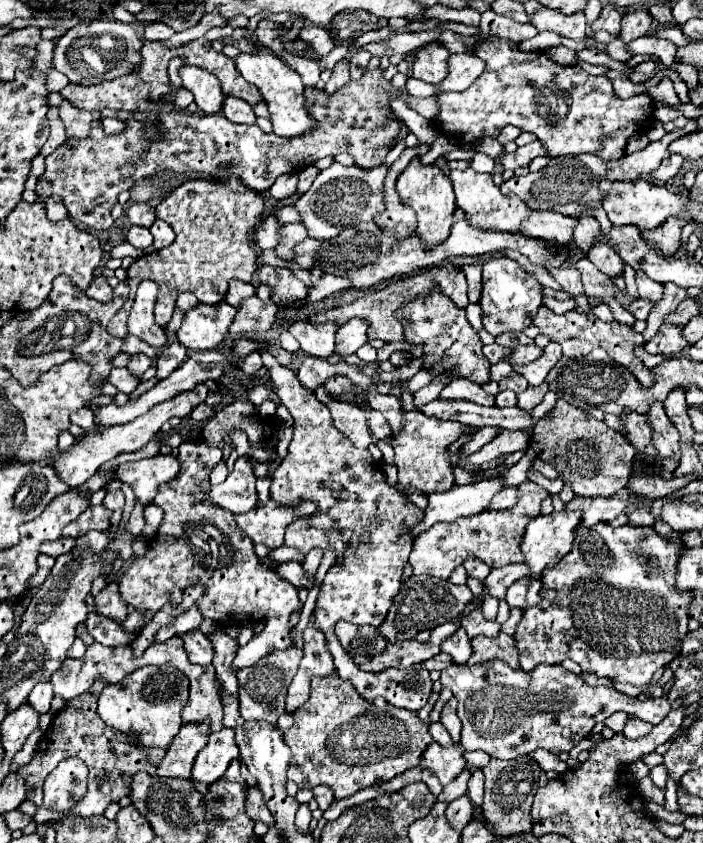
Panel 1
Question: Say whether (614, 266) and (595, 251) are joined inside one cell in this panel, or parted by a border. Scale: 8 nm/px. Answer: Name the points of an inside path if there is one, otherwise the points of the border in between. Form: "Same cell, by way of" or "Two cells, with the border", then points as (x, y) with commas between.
Same cell, by way of (612, 267)

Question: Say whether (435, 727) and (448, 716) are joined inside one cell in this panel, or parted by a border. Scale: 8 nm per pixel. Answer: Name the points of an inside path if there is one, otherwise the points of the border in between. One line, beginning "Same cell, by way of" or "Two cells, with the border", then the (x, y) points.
Two cells, with the border (438, 720), (444, 725), (444, 728), (446, 728), (446, 730), (448, 730), (448, 732), (450, 733), (453, 743)

